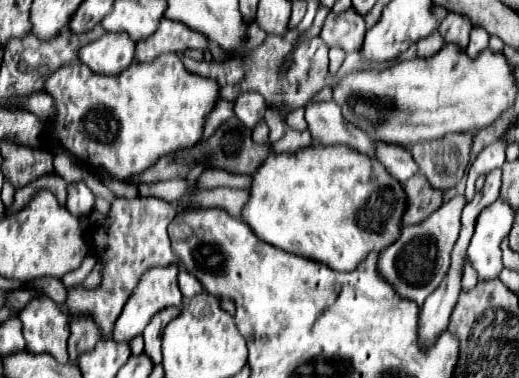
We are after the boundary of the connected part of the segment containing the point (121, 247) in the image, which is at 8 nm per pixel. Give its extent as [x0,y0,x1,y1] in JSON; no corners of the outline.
[67,196,179,338]

